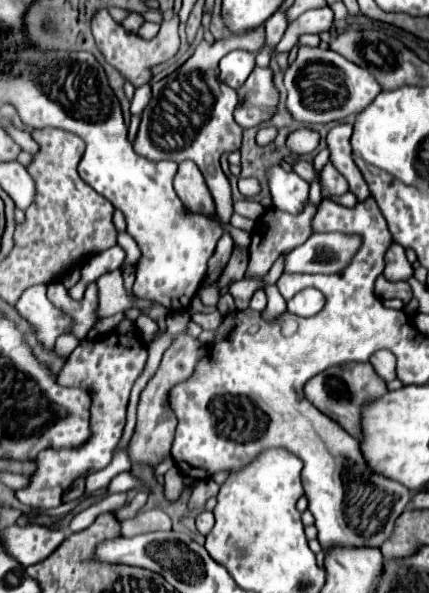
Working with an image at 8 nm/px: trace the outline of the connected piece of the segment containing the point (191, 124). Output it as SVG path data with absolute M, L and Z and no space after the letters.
M262 25L247 35L228 37L216 41L214 45L202 41L194 55L178 71L152 85L152 99L142 111L140 129L134 139L134 151L150 161L194 161L214 197L220 223L230 223L230 217L234 213L230 181L220 167L220 157L226 151L240 149L242 127L232 117L238 105L238 93L232 87L220 83L216 61L236 49L256 53L264 46L265 41L266 34Z

